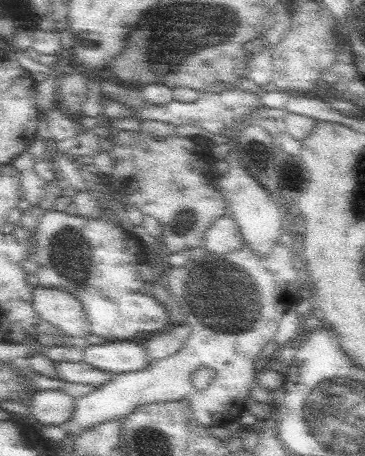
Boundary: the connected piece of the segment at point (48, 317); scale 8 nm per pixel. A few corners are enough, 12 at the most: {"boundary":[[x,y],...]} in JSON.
{"boundary":[[38,285],[33,305],[44,322],[79,338],[91,334],[75,294]]}

